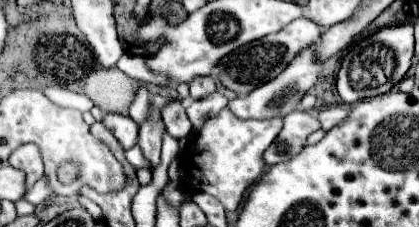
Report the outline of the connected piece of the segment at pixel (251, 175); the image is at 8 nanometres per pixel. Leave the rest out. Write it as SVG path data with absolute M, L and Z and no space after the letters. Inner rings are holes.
M222 109L218 117L206 121L192 149L188 147L188 151L180 155L182 167L186 171L186 187L214 195L226 211L236 211L244 191L258 179L264 169L262 151L266 151L266 147L276 139L280 129L282 117L266 121L240 121L228 109ZM192 167L202 175L192 175Z

